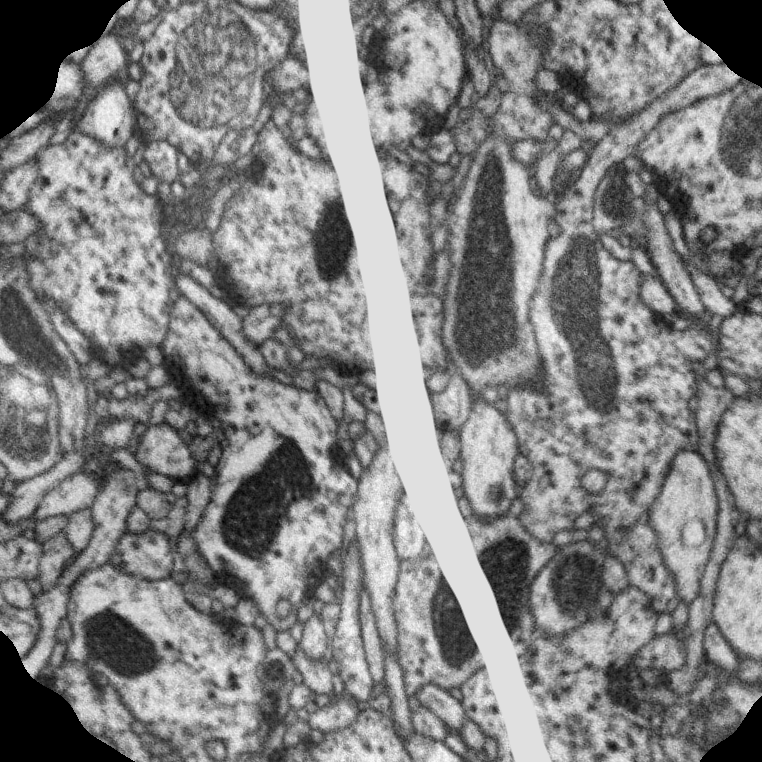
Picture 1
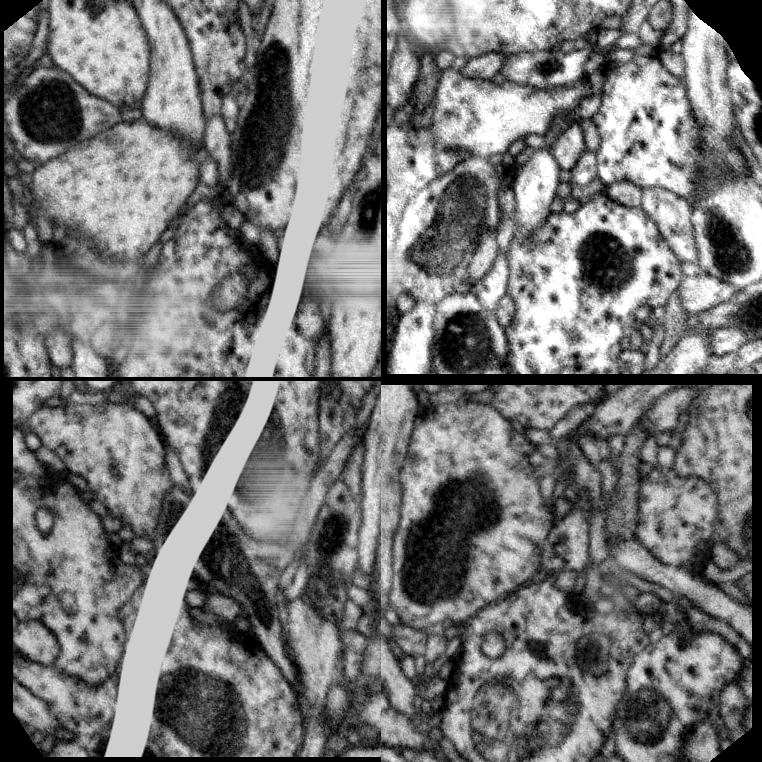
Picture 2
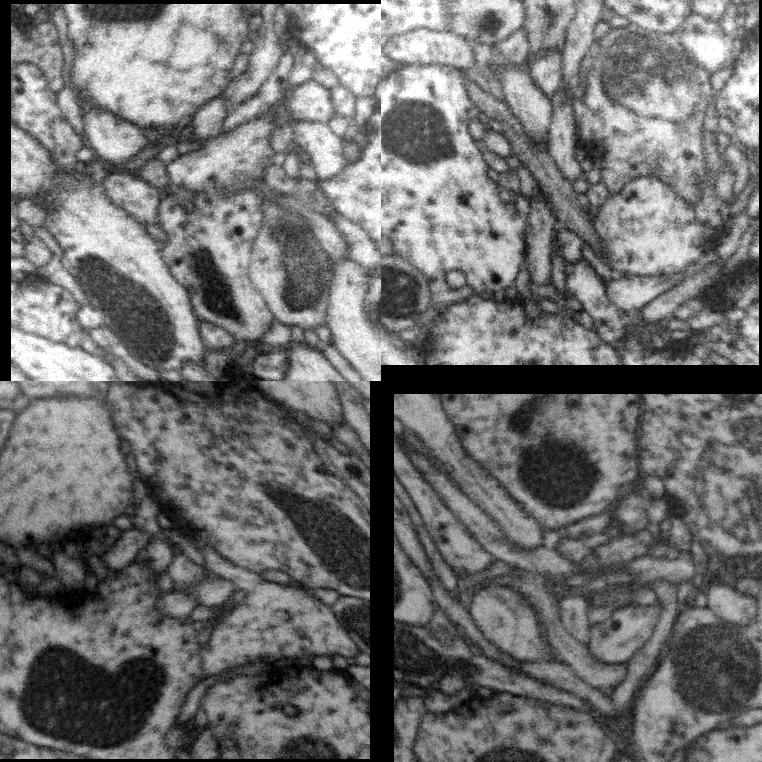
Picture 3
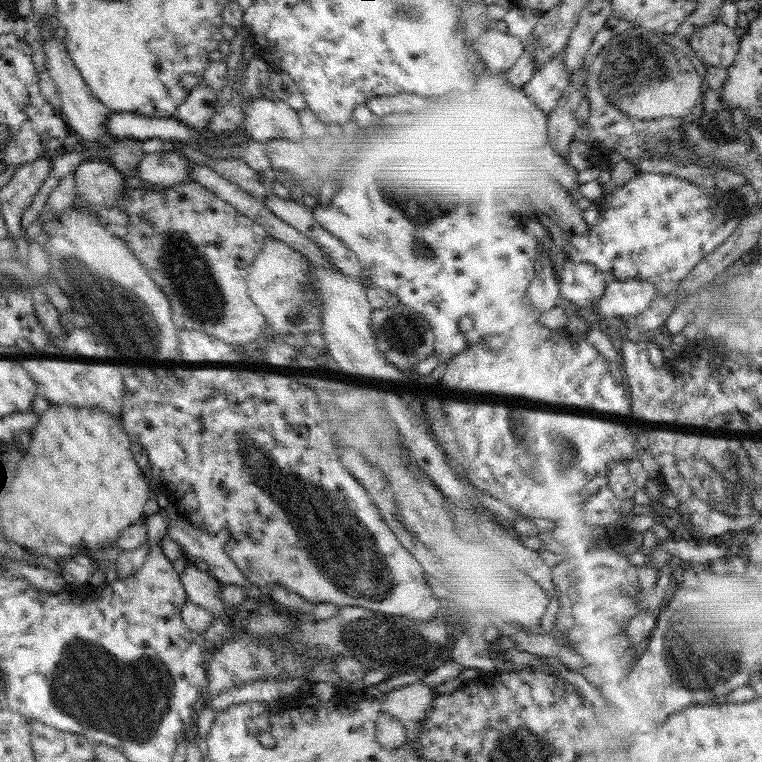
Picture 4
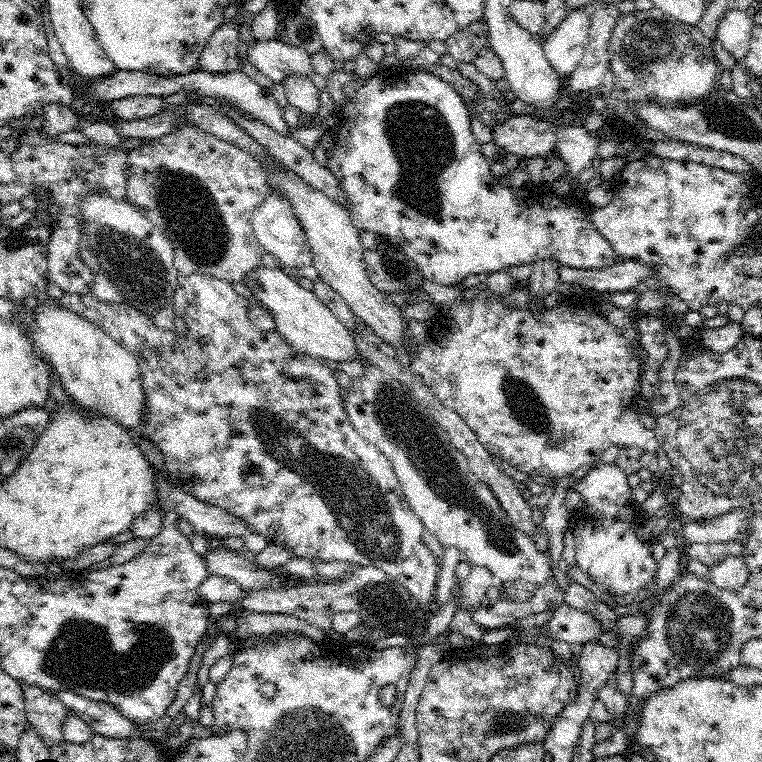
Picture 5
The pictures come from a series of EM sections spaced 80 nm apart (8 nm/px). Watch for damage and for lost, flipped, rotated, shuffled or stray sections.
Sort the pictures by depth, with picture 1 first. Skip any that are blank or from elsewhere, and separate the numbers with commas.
1, 5, 4, 3, 2

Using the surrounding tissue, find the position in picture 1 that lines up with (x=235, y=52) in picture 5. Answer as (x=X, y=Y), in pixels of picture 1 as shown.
(x=333, y=697)

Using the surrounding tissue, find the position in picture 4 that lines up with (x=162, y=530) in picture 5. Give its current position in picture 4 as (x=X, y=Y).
(x=150, y=545)

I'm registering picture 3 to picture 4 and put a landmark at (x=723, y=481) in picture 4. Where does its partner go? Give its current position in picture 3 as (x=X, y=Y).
(x=738, y=510)

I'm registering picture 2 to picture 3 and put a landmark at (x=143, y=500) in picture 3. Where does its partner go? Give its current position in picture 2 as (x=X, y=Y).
(x=132, y=276)

